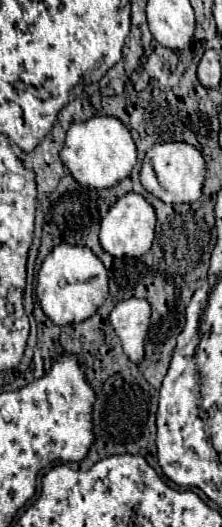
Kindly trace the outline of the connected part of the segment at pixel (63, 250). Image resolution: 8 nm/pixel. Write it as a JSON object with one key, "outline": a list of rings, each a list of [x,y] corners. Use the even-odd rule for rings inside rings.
{"outline":[[[60,243],[56,245],[50,255],[44,259],[40,271],[38,271],[38,301],[42,311],[56,323],[56,325],[68,325],[68,323],[78,323],[94,315],[96,307],[104,303],[108,295],[108,271],[102,265],[102,261],[88,249],[86,245],[68,245]]]}

